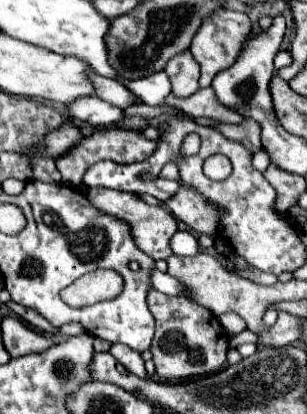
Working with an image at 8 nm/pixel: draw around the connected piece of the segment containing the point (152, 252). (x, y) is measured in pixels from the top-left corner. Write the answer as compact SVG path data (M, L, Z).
M88 188L87 198L94 205L94 208L98 208L100 212L104 212L108 216L114 216L118 220L124 220L130 226L130 232L132 232L132 238L134 238L136 246L142 252L146 252L150 258L154 258L154 260L168 260L172 256L172 250L170 250L168 242L174 236L174 232L178 230L178 222L174 220L174 216L166 208L162 208L162 206L148 206L136 194L109 188Z

